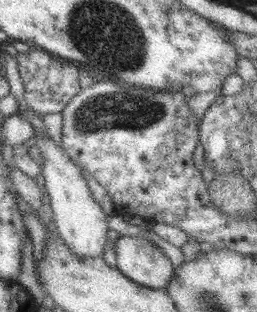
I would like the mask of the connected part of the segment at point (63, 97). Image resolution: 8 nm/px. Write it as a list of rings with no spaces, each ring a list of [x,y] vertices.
[[[30,46],[29,51],[17,55],[19,74],[25,86],[25,103],[35,112],[43,114],[62,113],[71,99],[79,94],[81,82],[79,82],[80,65],[51,54],[45,49]]]

